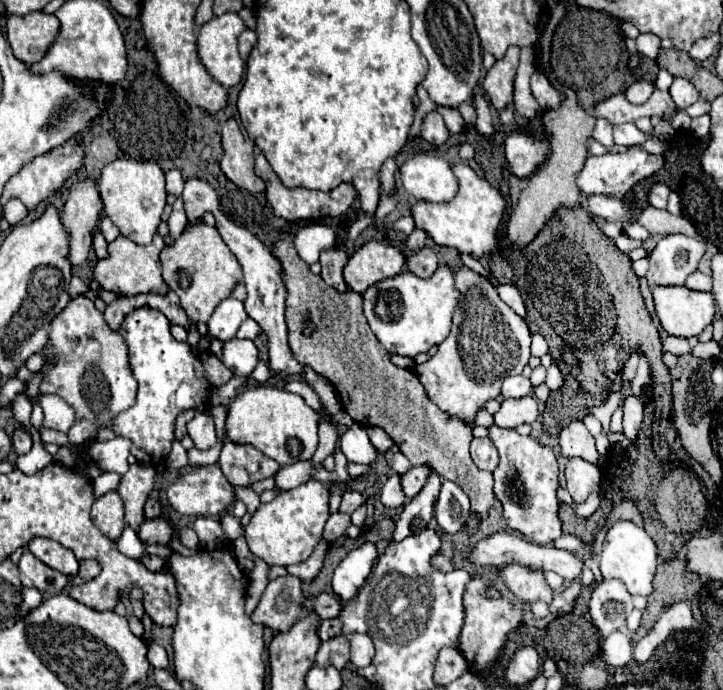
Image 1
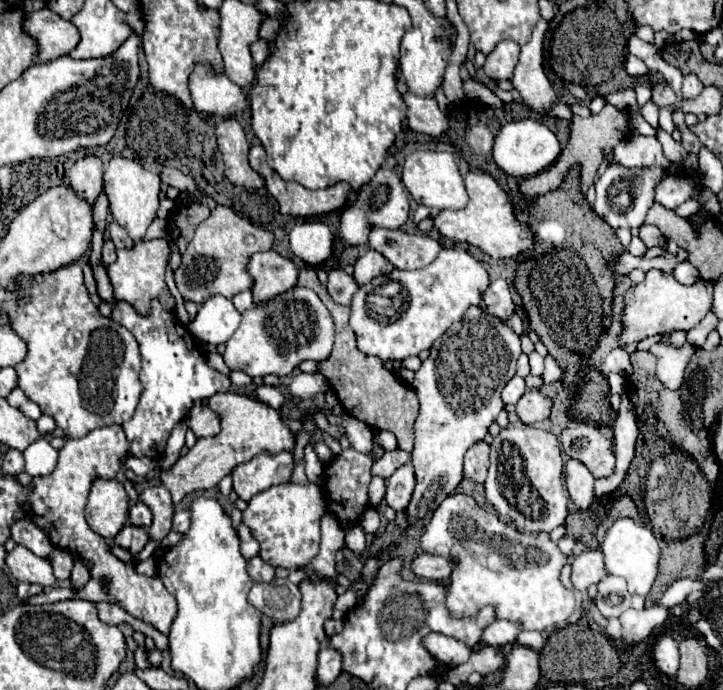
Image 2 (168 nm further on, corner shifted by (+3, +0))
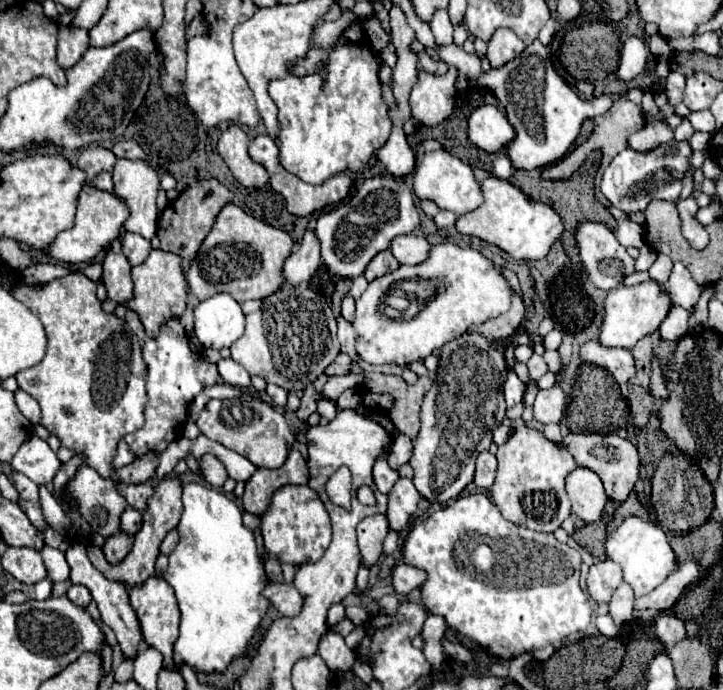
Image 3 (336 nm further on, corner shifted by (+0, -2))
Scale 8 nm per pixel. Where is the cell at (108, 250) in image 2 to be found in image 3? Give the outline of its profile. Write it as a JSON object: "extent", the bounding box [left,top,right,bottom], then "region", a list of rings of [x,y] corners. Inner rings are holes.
{"extent":[103,242,133,304],"region":[[[111,242],[107,258],[103,262],[103,282],[107,286],[107,296],[115,304],[127,304],[133,294],[131,286],[131,264],[121,252],[121,242]]]}

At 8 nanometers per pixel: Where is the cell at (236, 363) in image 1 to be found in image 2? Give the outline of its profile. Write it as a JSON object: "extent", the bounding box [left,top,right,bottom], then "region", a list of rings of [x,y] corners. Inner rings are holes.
{"extent":[224,288,334,376],"region":[[[298,288],[258,304],[242,314],[242,324],[226,342],[224,362],[230,370],[240,370],[248,376],[288,376],[302,360],[324,360],[332,352],[334,324],[328,308],[310,288]]]}

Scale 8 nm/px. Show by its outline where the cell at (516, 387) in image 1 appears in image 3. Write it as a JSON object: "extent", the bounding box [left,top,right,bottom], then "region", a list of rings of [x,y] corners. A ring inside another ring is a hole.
{"extent":[503,372,523,408],"region":[[[507,372],[507,378],[503,382],[503,394],[507,408],[513,408],[523,398],[523,382],[517,378],[515,372]]]}

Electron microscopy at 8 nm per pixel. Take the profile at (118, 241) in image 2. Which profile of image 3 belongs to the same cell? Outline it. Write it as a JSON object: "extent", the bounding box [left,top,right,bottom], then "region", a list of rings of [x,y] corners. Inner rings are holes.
{"extent":[123,232,151,266],"region":[[[127,232],[123,236],[123,254],[127,256],[131,266],[143,264],[147,260],[149,252],[151,252],[149,240],[145,240],[145,238],[141,238],[139,234],[133,234],[133,232]]]}

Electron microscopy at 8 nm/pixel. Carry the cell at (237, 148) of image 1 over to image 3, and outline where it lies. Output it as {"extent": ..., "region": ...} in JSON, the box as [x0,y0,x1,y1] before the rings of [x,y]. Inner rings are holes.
{"extent":[217,124,269,188],"region":[[[231,124],[217,142],[217,150],[229,166],[231,174],[237,178],[237,182],[241,182],[247,188],[261,188],[269,182],[269,174],[261,164],[249,158],[247,146],[249,136],[235,124]]]}

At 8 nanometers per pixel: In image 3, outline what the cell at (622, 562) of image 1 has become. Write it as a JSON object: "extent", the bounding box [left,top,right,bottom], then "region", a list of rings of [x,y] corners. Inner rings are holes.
{"extent":[605,516,679,596],"region":[[[637,516],[623,520],[623,524],[607,536],[605,548],[607,548],[607,556],[623,568],[623,578],[635,590],[635,596],[649,594],[671,572],[679,570],[675,552],[673,552],[665,532],[663,532],[663,528],[653,524],[653,522],[647,522],[643,518],[637,518]]]}

